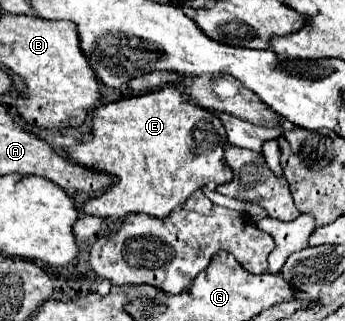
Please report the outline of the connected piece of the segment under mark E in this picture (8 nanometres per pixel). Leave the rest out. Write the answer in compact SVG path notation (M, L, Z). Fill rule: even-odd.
M162 87L160 91L120 99L92 111L88 141L64 147L64 153L74 163L108 173L116 181L106 193L90 197L82 205L86 215L116 221L126 213L146 213L164 219L206 183L230 181L230 167L222 161L226 131L218 117L182 99L184 95L178 89Z

